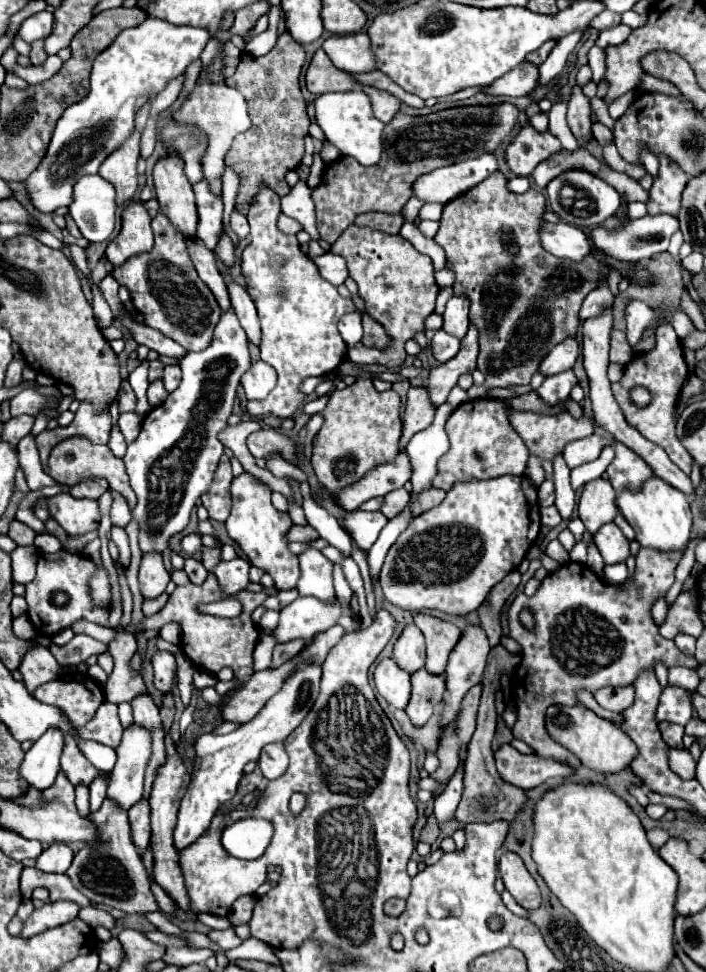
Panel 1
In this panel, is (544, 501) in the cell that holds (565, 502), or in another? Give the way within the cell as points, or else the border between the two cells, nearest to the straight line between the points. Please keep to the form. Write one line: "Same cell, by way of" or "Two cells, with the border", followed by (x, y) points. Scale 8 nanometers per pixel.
Two cells, with the border (552, 479), (556, 493), (556, 499), (554, 504)

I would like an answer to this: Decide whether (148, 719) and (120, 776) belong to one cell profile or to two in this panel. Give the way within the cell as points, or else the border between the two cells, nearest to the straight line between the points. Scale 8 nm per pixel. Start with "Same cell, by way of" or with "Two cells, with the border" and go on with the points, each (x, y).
Two cells, with the border (134, 724), (150, 733), (150, 757), (149, 762), (146, 762), (142, 798)

